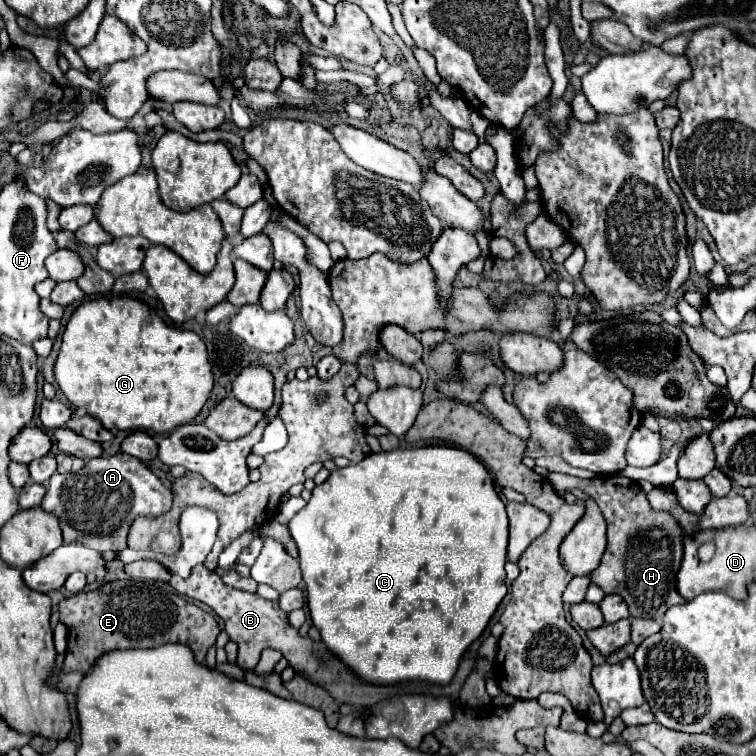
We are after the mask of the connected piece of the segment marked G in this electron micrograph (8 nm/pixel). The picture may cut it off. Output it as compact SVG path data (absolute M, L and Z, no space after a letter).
M98 296L76 308L62 334L54 376L70 404L84 408L104 428L152 430L158 434L192 422L206 404L214 384L206 346L198 334L168 326L160 316L150 312L148 304L130 296Z

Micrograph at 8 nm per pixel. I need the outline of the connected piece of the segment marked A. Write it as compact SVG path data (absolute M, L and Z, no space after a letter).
M124 452L114 456L90 458L84 468L72 474L54 474L48 480L48 490L42 508L60 518L64 542L82 542L84 546L106 552L126 548L126 536L136 516L160 516L172 506L172 492L162 480L144 466L138 458Z

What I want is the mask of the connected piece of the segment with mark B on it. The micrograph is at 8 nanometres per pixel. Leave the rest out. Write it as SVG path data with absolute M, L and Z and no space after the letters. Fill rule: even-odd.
M196 566L188 578L178 578L172 576L168 582L178 594L200 600L208 604L222 620L224 620L224 630L228 632L230 640L238 644L238 666L244 670L254 670L260 658L260 652L264 648L274 648L282 652L282 656L288 660L288 664L294 668L296 674L308 678L312 684L320 684L326 688L332 698L340 704L354 704L354 706L364 706L370 708L388 696L396 694L396 686L376 686L360 680L340 658L332 656L328 652L326 644L322 640L314 642L310 636L300 636L298 628L290 626L288 614L278 606L278 600L264 600L258 594L248 594L236 588L226 586L216 572L206 570L204 566Z

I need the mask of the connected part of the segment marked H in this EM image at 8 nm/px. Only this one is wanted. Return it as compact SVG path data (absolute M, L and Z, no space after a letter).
M548 474L548 480L562 492L566 492L566 488L582 488L600 506L608 524L608 546L600 566L590 574L590 580L604 588L604 592L612 588L612 592L620 594L632 618L652 618L660 622L670 606L686 602L676 590L676 574L682 562L682 528L672 514L654 510L648 504L638 482L620 474L596 476L592 480Z

